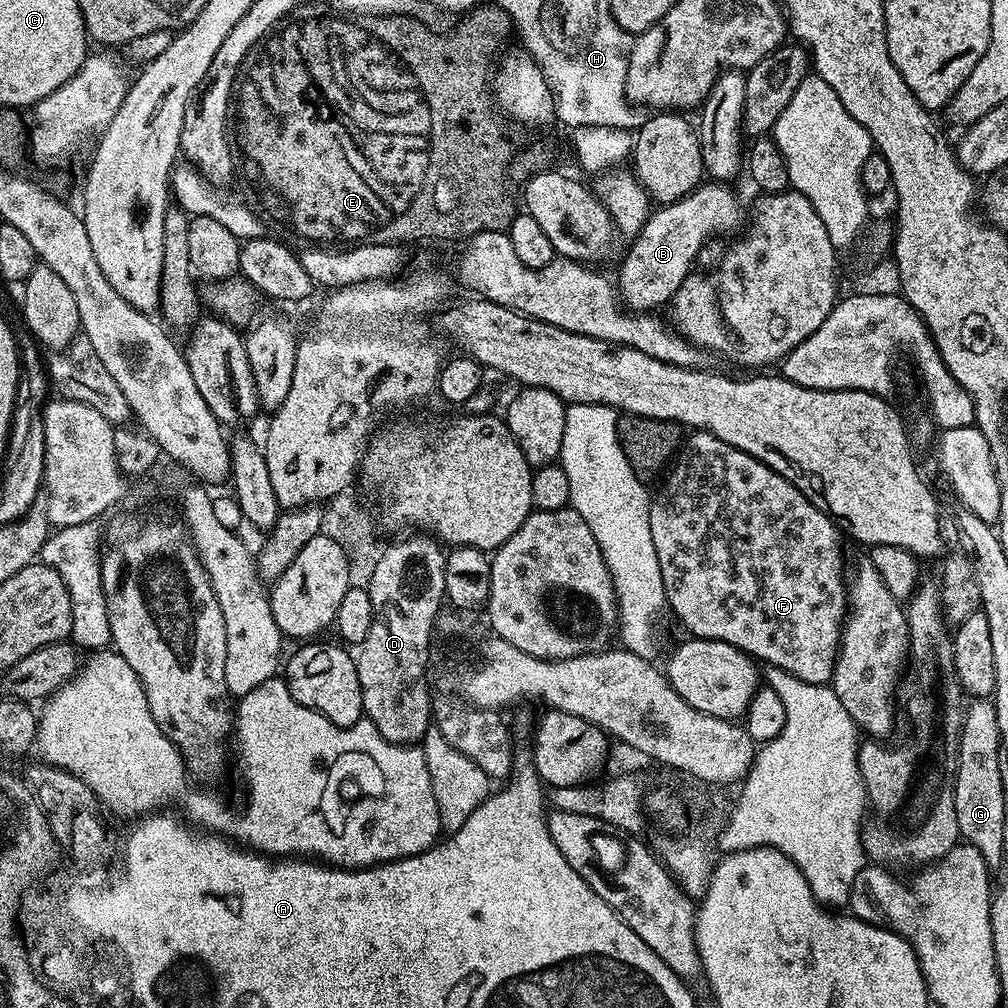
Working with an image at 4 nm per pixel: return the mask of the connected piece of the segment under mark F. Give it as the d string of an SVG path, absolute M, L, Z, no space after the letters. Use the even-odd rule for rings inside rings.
M696 430L691 435L689 440L687 437L683 441L670 471L663 477L665 480L660 493L657 496L655 493L651 497L650 538L654 538L658 566L662 566L662 586L667 607L684 623L685 630L693 637L733 644L757 661L781 667L782 670L788 671L804 682L827 685L831 681L832 671L836 669L836 654L840 650L840 633L846 619L844 544L840 541L841 529L837 521L833 520L824 509L810 503L790 481L782 478L782 474L778 474L758 458L722 442L722 438L709 432Z

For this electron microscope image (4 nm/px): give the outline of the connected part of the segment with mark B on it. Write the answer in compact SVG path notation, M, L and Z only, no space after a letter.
M704 182L678 202L657 207L640 233L631 241L632 249L623 253L618 291L631 311L651 313L669 303L672 295L693 271L704 244L713 238L735 237L745 227L746 208L724 182Z

